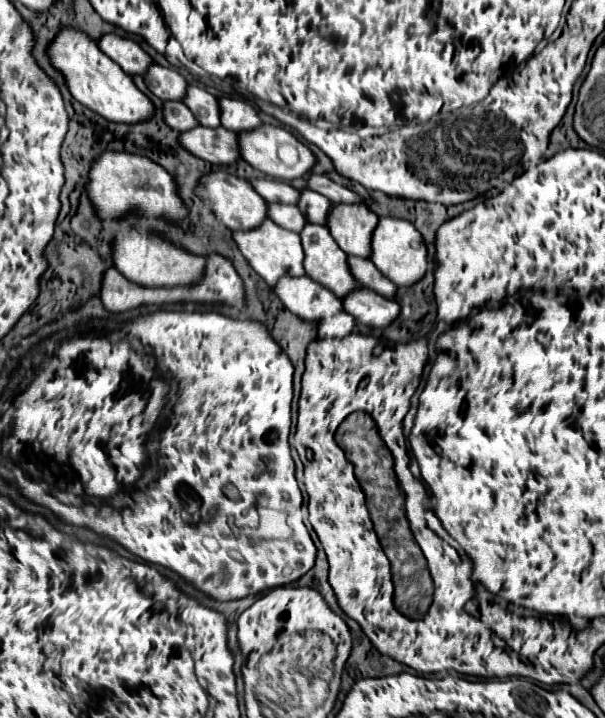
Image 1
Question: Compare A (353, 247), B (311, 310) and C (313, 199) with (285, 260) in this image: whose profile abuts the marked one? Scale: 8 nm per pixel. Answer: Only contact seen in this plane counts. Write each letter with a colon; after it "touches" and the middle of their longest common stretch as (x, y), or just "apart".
A: apart
B: touches (288, 276)
C: apart

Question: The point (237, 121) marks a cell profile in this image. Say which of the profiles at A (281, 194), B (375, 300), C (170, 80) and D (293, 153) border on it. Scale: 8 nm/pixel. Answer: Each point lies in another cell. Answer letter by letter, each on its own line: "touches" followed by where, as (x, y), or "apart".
A: apart
B: apart
C: apart
D: touches (249, 129)

